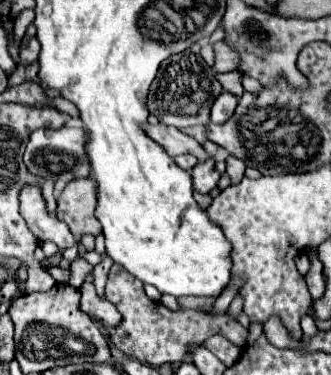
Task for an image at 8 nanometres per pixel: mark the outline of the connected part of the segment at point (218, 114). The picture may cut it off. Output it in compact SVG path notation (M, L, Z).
M223 92L223 94L215 100L215 104L213 104L213 108L211 108L211 122L213 122L213 124L223 124L223 122L227 122L227 120L233 116L233 112L235 112L237 102L239 102L239 100L237 100L233 94Z

